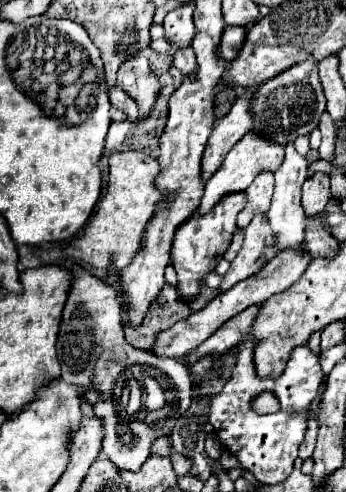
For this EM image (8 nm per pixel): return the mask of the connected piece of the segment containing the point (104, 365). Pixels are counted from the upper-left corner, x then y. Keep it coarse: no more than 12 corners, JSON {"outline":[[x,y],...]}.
{"outline":[[78,264],[62,380],[100,394],[102,454],[136,472],[192,392],[124,340],[118,292]]}

